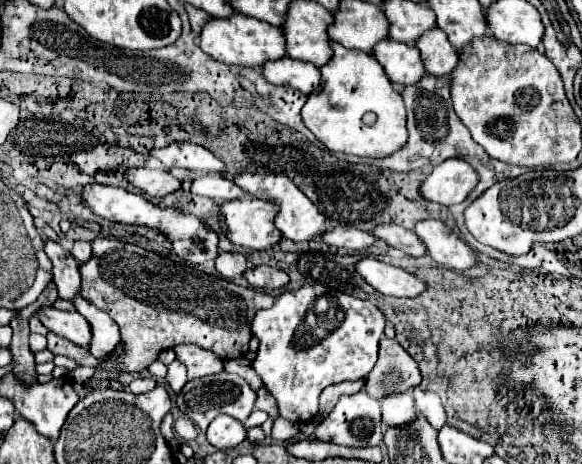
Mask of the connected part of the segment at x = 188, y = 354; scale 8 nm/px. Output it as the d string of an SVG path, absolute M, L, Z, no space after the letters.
M182 344L174 348L176 358L186 364L188 378L200 378L208 374L218 374L224 370L224 364L210 350L204 350L196 344Z

